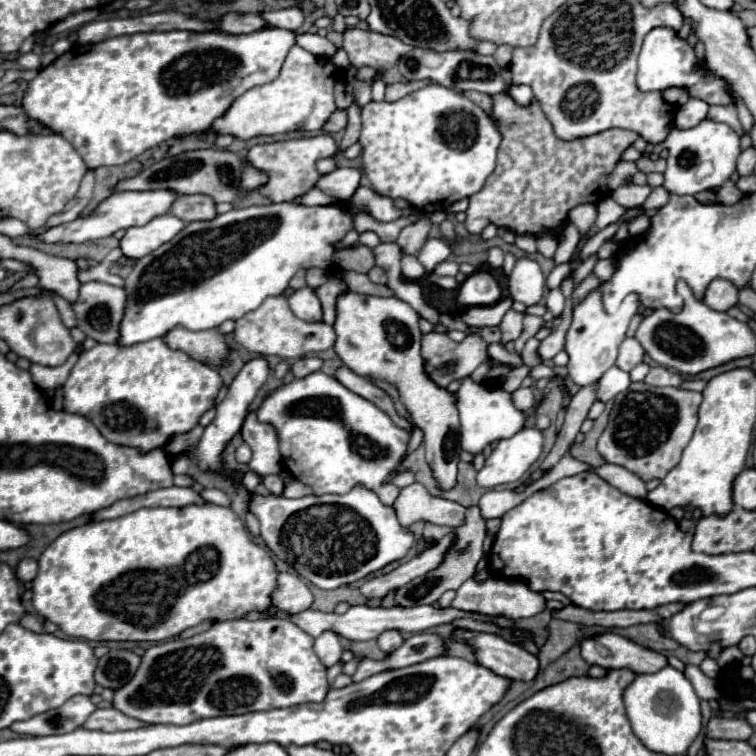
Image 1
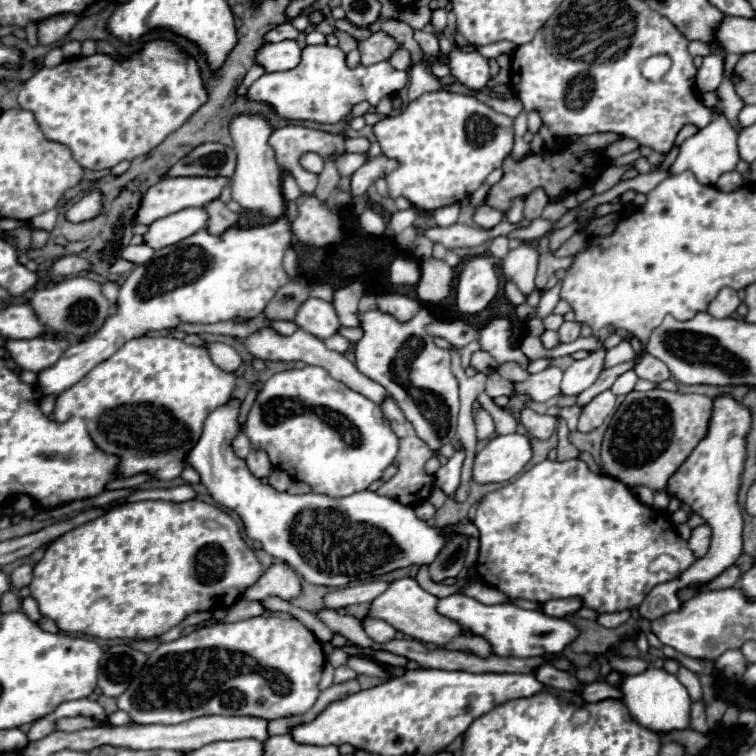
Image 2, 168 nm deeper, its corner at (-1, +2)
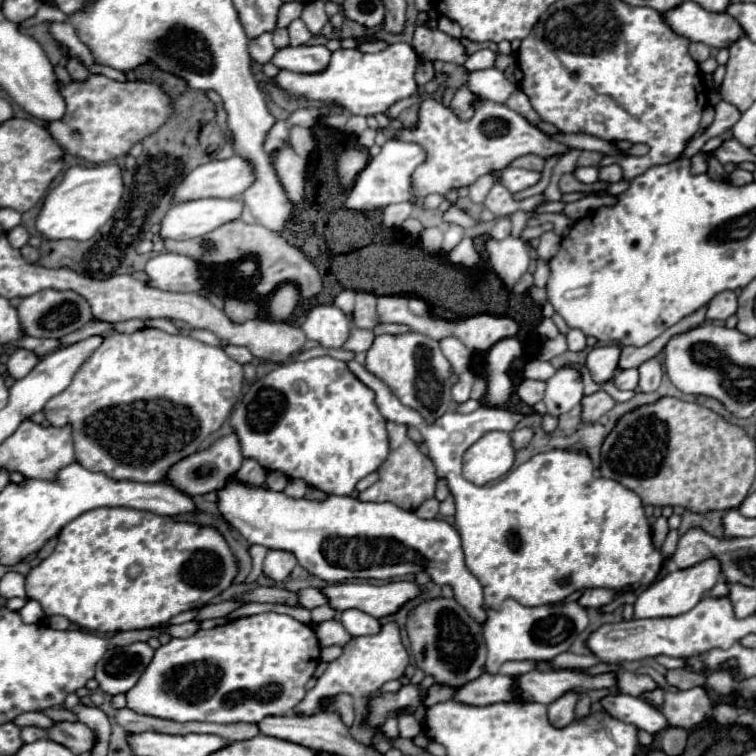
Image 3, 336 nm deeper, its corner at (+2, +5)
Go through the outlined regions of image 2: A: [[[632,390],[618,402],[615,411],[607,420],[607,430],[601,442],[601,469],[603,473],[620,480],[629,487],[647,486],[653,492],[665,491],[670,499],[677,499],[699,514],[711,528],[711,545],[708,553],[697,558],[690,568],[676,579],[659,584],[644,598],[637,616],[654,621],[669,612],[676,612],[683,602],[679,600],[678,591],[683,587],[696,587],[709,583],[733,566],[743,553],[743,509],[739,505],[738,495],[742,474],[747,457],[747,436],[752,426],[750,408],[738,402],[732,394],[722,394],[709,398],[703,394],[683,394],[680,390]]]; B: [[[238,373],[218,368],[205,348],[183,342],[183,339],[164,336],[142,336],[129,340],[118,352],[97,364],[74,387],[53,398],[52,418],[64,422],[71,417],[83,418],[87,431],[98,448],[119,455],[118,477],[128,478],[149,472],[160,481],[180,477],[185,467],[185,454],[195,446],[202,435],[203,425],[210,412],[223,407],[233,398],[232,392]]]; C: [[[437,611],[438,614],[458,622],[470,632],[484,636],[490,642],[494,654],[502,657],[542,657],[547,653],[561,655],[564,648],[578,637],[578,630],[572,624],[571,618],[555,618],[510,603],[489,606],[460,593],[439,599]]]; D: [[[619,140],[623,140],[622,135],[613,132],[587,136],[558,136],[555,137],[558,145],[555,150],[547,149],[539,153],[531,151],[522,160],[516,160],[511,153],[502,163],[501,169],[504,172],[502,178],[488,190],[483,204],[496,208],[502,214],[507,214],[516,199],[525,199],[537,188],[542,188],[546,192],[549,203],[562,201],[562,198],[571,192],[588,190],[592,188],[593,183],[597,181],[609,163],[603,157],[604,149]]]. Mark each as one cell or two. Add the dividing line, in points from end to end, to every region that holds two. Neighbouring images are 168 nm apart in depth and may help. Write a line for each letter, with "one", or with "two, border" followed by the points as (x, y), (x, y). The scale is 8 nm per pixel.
A: two, border (713, 399), (711, 401), (706, 433), (667, 480), (665, 491)
B: one
C: one
D: one

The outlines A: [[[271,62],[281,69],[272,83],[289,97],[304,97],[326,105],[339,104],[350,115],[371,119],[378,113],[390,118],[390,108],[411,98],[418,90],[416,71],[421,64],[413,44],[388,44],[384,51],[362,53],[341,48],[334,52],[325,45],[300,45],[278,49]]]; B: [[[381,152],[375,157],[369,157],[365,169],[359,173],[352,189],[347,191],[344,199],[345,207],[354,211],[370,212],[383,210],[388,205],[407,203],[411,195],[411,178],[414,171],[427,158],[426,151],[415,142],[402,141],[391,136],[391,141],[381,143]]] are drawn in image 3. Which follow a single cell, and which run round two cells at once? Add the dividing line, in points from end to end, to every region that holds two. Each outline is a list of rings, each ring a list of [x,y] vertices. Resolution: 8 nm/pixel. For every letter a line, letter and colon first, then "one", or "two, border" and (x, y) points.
A: two, border (332, 52), (326, 67), (319, 72), (303, 73), (285, 69), (281, 70)
B: one

